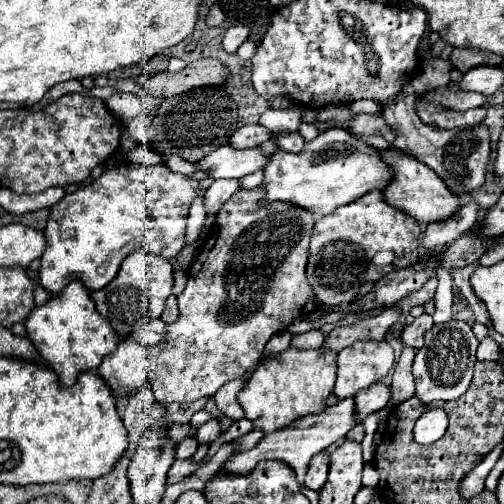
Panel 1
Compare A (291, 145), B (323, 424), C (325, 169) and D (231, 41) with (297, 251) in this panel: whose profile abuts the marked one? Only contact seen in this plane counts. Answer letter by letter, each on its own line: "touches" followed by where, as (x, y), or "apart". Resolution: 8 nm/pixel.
A: apart
B: apart
C: touches (284, 202)
D: apart

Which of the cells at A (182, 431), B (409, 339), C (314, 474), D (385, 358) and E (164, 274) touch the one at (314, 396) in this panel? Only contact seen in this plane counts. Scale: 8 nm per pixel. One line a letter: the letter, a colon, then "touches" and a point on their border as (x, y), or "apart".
A: apart
B: apart
C: apart
D: touches (336, 373)
E: apart

